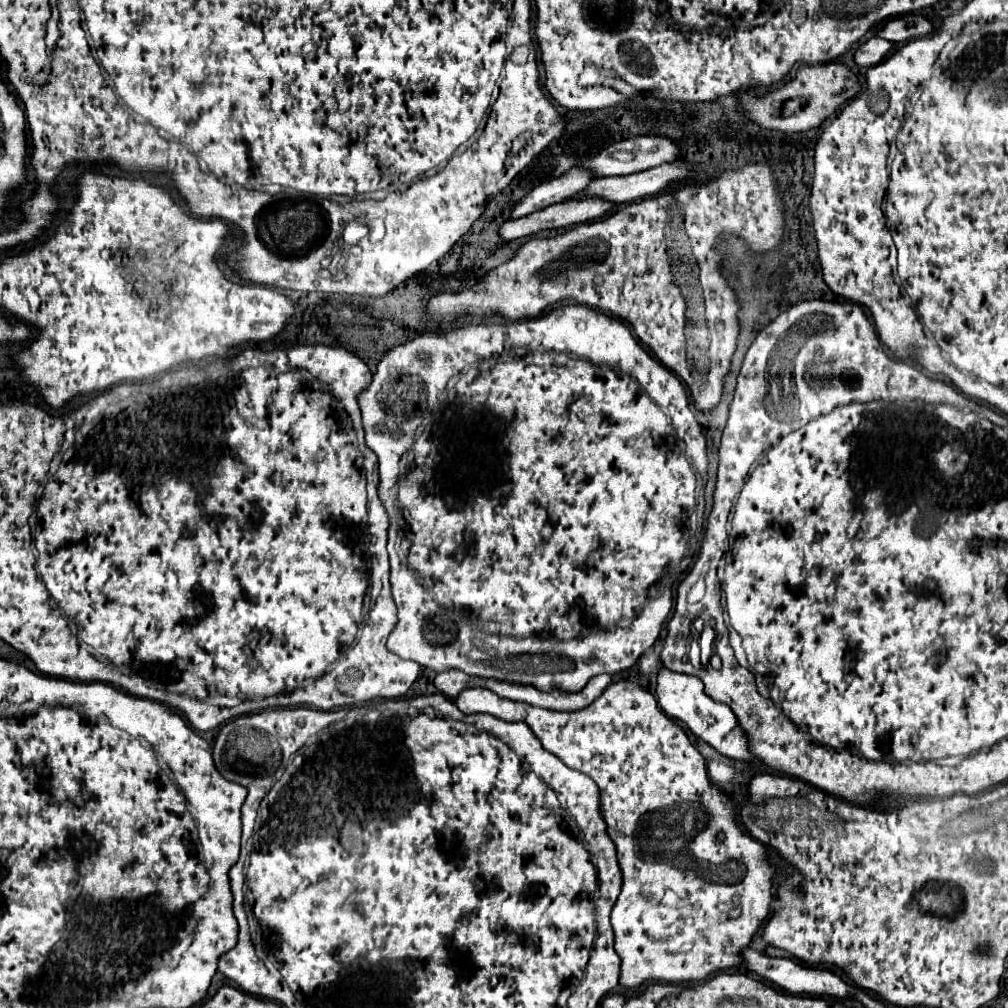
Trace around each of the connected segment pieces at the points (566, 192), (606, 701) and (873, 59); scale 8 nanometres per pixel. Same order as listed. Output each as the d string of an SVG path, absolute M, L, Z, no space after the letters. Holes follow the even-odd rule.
M573 167L569 169L567 173L563 173L559 179L553 179L553 181L547 181L547 183L541 183L539 187L535 187L529 195L525 195L513 209L511 217L517 219L517 217L523 217L523 215L529 215L533 211L539 211L547 205L553 205L553 203L561 203L565 201L567 197L583 191L595 177L587 177L587 173L583 173L583 169L579 167Z
M617 681L589 707L561 713L501 699L489 689L475 687L465 689L455 699L455 705L463 713L489 713L503 721L527 723L547 751L557 755L567 767L587 773L599 785L601 815L607 823L607 833L617 847L617 859L623 871L623 889L611 911L615 951L621 957L621 987L639 989L649 979L659 979L663 983L705 981L715 971L743 963L741 951L751 945L759 925L771 915L771 903L775 901L773 879L777 869L767 859L767 847L743 833L737 823L735 803L721 787L713 785L703 755L693 747L685 731L663 713L649 691L631 681ZM695 867L707 871L699 877ZM725 879L737 879L737 883L728 885ZM667 893L677 897L675 903L665 901Z
M871 37L869 41L865 41L865 43L857 49L857 53L855 53L855 63L857 63L859 67L873 67L873 65L881 63L881 61L887 57L887 53L889 53L891 47L893 47L891 41L887 41L887 39L883 39L883 37Z

